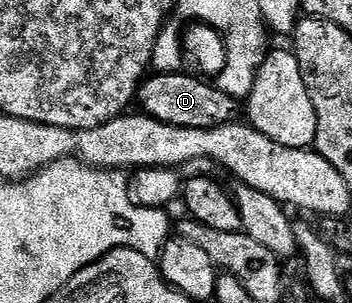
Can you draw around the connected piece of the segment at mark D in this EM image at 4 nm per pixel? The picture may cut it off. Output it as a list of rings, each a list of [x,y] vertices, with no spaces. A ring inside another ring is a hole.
[[[186,70],[147,75],[143,79],[142,85],[138,87],[136,104],[137,107],[142,107],[139,109],[147,116],[156,118],[165,124],[184,126],[192,130],[233,124],[237,117],[234,115],[240,108],[239,101],[224,94],[224,90],[220,90],[217,83],[211,82],[201,75],[191,74]],[[189,74],[194,76],[189,76]]]

